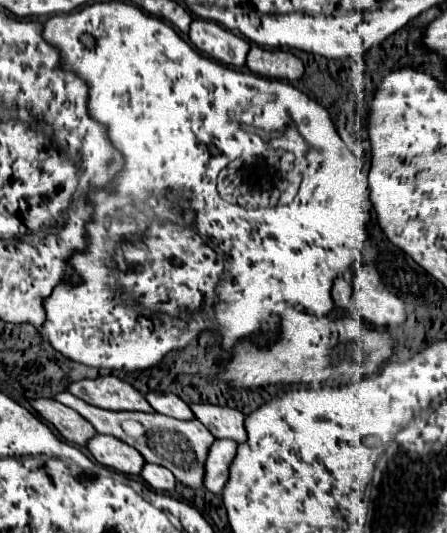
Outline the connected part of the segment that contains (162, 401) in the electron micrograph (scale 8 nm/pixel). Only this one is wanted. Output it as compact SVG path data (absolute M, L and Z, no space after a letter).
M147 392L145 394L149 406L153 406L155 412L177 418L177 420L191 420L195 418L189 406L175 394L163 394L163 392Z

